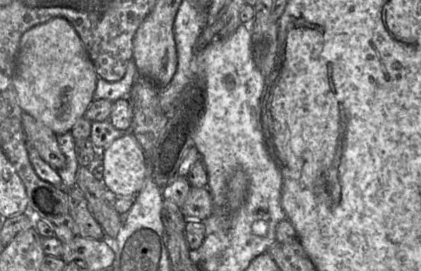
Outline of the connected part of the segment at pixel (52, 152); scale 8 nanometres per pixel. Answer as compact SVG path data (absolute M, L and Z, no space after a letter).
M22 113L22 127L28 141L40 157L55 170L66 167L66 157L59 148L57 135L28 113Z

